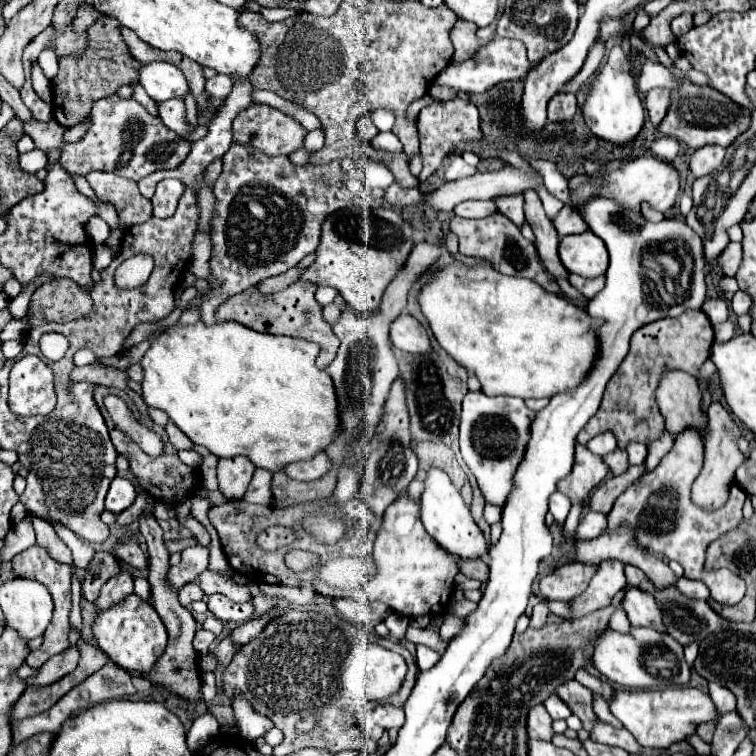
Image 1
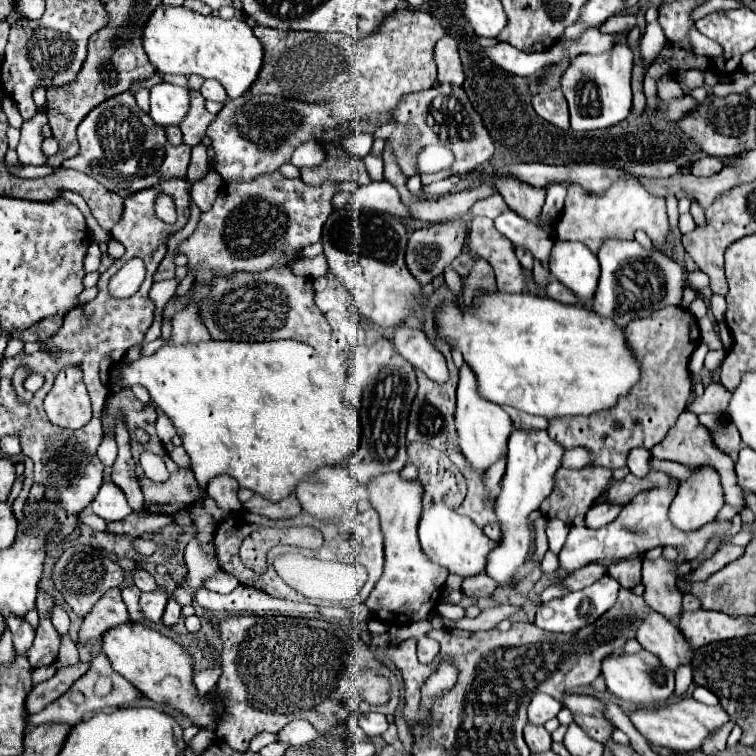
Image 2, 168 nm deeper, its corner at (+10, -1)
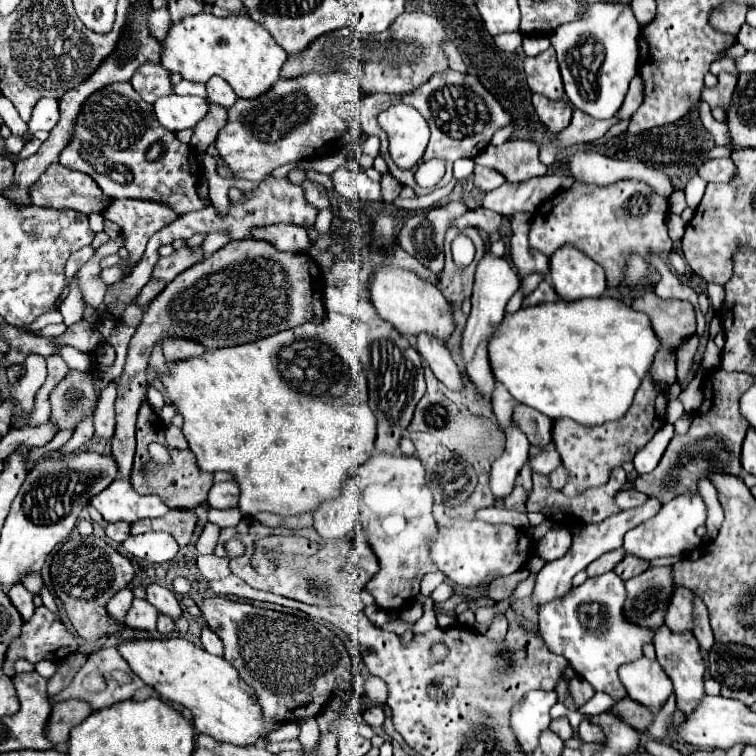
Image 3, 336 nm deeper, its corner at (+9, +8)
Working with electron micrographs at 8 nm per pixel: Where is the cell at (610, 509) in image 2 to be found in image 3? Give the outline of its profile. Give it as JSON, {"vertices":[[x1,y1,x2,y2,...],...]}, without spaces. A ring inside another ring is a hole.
{"vertices":[[623,489,617,493,615,497,615,503,625,511,625,509,633,509,633,507,639,507,641,503,645,503,645,499,649,499,645,493,639,493,637,489]]}

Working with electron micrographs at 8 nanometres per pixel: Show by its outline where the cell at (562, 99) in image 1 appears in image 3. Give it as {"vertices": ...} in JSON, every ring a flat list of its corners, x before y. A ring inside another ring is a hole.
{"vertices":[[533,95,533,109,535,109,537,119,541,123,545,123,545,127,549,127,549,131,557,133,571,123,573,109,563,101,551,101,543,95]]}

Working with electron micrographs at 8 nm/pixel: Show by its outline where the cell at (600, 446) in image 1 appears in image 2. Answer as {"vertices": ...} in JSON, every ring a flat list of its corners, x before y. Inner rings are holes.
{"vertices":[[570,448,564,452,562,458,562,466,566,468,584,468,588,466,592,460,592,452,588,452,588,448]]}

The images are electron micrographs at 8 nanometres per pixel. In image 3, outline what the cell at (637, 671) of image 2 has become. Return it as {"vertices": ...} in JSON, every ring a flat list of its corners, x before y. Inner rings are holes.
{"vertices":[[641,657,619,669,619,679,627,689,627,695,649,709,661,709,673,695,673,683,665,675,657,661]]}

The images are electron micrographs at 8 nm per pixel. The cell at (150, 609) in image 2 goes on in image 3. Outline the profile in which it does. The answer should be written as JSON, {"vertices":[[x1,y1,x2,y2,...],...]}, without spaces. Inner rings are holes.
{"vertices":[[135,599,131,609,123,619,125,627,137,631,155,631,157,623,157,609,147,599]]}

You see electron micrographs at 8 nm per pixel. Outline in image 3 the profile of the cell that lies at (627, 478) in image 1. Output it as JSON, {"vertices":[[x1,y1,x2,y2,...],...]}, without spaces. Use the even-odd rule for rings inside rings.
{"vertices":[[721,367,713,369,703,379,703,403,693,415,691,427,685,435,675,435,659,463,659,467,647,475,639,475,635,481,635,489,641,493,659,499,661,503,669,503,677,495,697,493,699,479,709,479,711,473,723,475,743,475,741,467,741,443,749,429,745,417,739,411,741,395,755,383,755,377,749,373,727,373]]}

